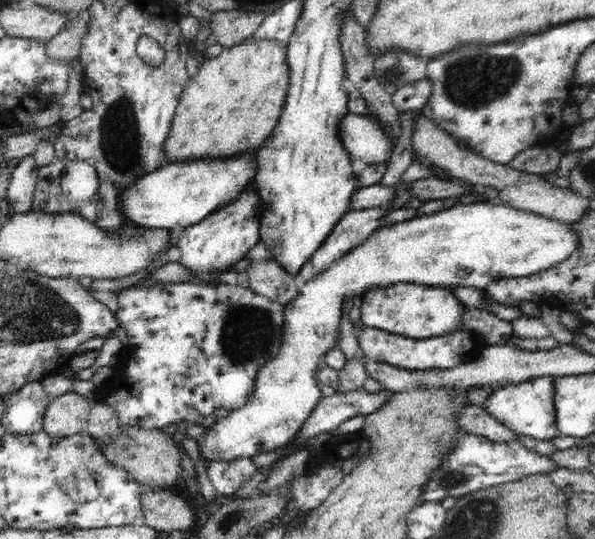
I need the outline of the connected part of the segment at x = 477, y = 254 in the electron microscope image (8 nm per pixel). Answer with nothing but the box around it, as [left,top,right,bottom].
[200,201,578,465]

